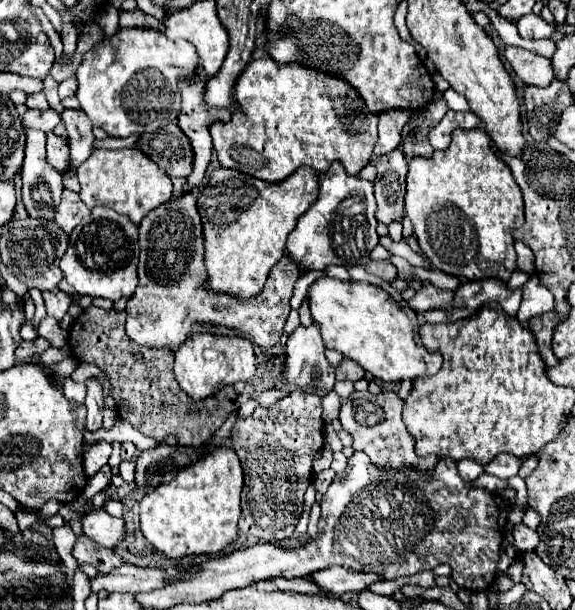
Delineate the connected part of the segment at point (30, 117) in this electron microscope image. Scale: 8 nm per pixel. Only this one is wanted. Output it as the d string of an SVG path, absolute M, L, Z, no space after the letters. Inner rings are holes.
M27 108L23 114L23 126L25 128L35 128L41 132L51 132L59 124L59 114L53 108L47 110L31 110Z

